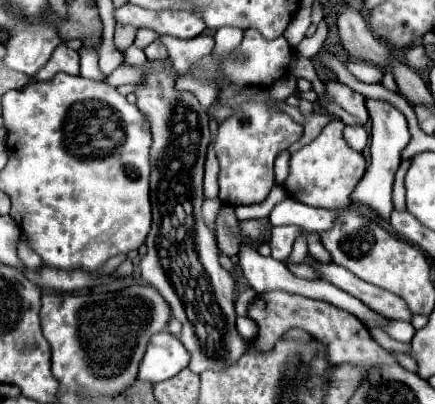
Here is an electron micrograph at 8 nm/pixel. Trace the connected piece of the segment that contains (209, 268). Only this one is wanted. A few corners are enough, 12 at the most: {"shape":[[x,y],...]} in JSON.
{"shape":[[166,71],[136,85],[152,131],[140,275],[190,369],[244,353],[234,279],[202,219],[208,113]]}

